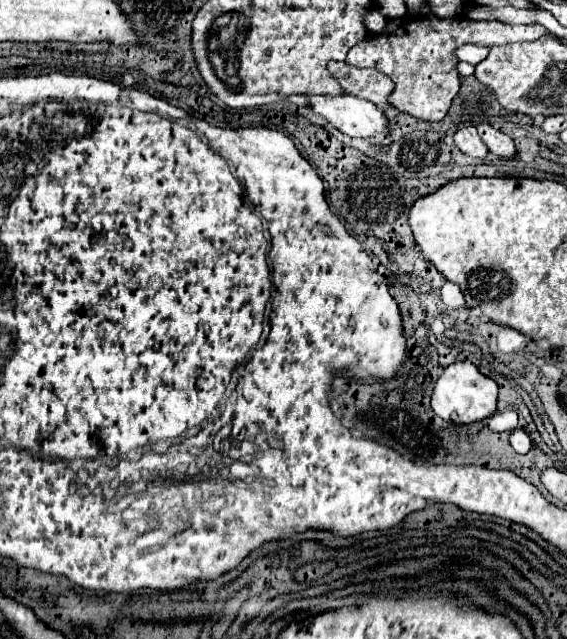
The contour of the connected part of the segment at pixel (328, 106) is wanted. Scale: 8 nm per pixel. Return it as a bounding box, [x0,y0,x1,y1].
[309,95,389,137]

